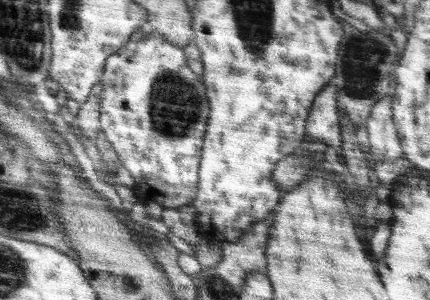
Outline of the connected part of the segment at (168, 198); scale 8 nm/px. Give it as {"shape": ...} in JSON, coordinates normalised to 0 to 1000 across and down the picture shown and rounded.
{"shape":[[[351,110],[326,137],[300,137],[249,200],[233,277],[240,280],[233,310],[235,437],[258,473],[277,537],[309,587],[316,657],[333,673],[356,667],[374,687],[384,677],[384,690],[398,697],[447,683],[458,643],[460,563],[488,343],[470,253],[453,247],[435,217],[426,163],[365,110]]]}

